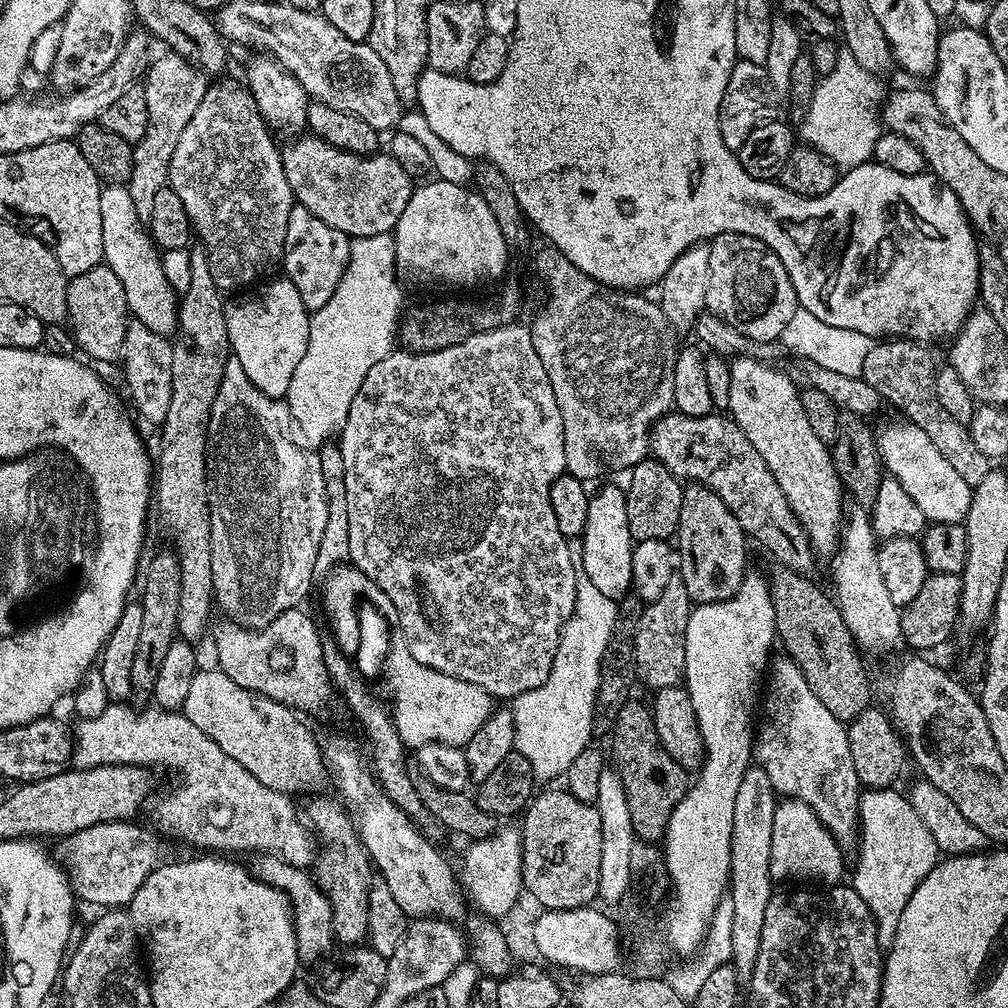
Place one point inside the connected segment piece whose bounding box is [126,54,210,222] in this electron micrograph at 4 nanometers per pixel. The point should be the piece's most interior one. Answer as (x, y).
(174, 86)

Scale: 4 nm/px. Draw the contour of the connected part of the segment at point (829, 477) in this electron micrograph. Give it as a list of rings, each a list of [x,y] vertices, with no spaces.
[[[738,356],[731,361],[731,366],[730,402],[727,406],[731,419],[744,431],[746,438],[750,438],[754,450],[762,454],[762,462],[770,466],[770,474],[774,474],[778,486],[782,486],[782,494],[786,494],[786,502],[790,502],[790,510],[794,510],[802,530],[806,530],[813,553],[835,553],[842,531],[842,521],[846,516],[846,492],[835,472],[829,445],[824,444],[818,434],[814,434],[810,421],[806,419],[806,410],[802,410],[801,389],[797,388],[794,382],[790,382],[788,375],[779,367],[762,360]]]

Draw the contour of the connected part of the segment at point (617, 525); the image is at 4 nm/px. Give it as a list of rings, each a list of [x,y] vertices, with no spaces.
[[[608,484],[605,488],[598,489],[596,494],[594,492],[586,514],[584,535],[579,537],[579,541],[582,546],[582,558],[578,564],[582,569],[582,575],[590,578],[590,582],[594,582],[595,588],[602,594],[606,594],[606,598],[617,602],[623,601],[623,596],[629,595],[632,586],[632,550],[634,547],[630,526],[626,522],[626,502],[624,501],[623,487],[615,488],[614,485]]]

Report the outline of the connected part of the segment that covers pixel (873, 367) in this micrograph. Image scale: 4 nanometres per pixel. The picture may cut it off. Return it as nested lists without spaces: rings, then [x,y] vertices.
[[[884,338],[873,343],[870,354],[866,354],[864,363],[864,380],[878,390],[881,401],[893,404],[902,411],[909,421],[917,424],[926,432],[930,441],[934,442],[943,457],[947,459],[962,474],[970,487],[976,487],[978,482],[990,470],[990,460],[986,454],[975,446],[969,429],[959,424],[942,406],[936,397],[936,373],[938,363],[932,357],[927,343],[903,338]]]

